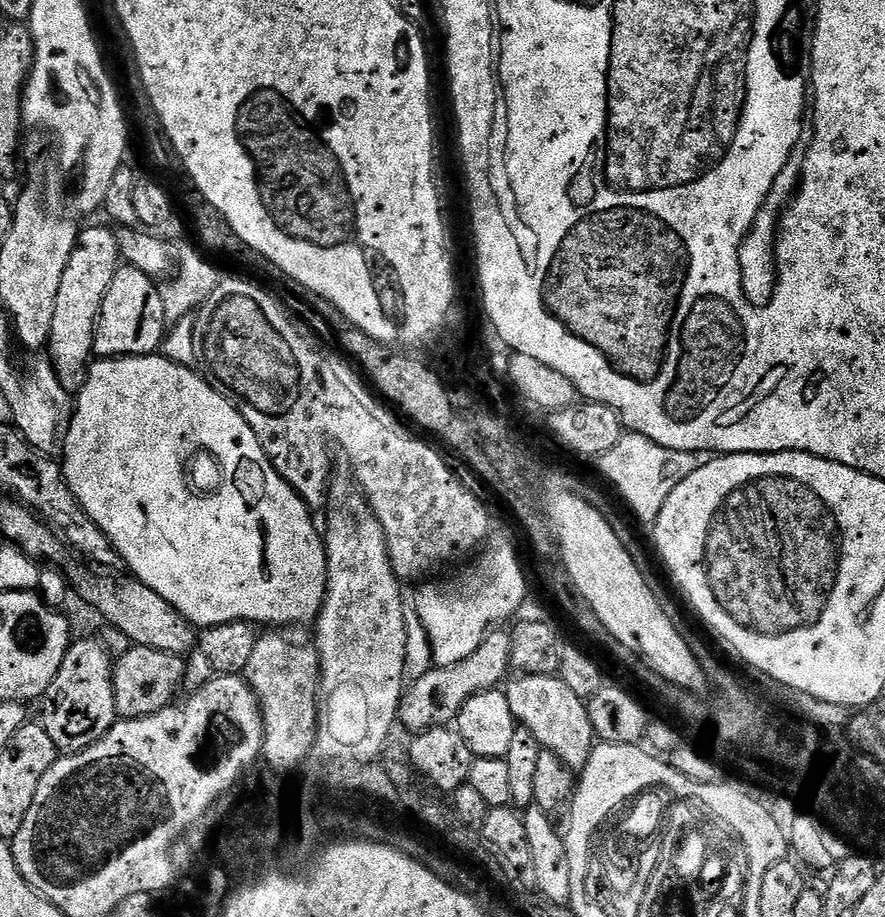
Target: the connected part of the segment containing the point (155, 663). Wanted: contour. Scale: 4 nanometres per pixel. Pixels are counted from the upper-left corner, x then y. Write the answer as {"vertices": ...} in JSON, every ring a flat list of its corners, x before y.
{"vertices":[[129,647,127,652,119,653,112,670,112,681,116,687,116,714,119,719,133,720,158,714,177,699,176,691,181,691,184,682,185,657,178,654,166,654,166,650]]}

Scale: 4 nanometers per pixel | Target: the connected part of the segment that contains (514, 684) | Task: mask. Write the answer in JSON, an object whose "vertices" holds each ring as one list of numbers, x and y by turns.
{"vertices":[[559,675,525,676,509,679,506,684,510,710,519,727,538,738,541,749,554,754,574,774,584,771,594,747,594,733,586,700,574,694]]}

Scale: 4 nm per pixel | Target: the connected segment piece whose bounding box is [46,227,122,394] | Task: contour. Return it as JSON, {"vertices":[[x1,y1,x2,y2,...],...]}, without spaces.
{"vertices":[[111,227,108,228,88,228,79,233,74,254,70,254,70,262,66,262,66,274,62,274,62,286,58,286,58,302,54,302,54,323,50,325,46,352,56,368,60,385,73,394,79,393,88,377,90,361,94,356,92,343,96,333,96,320,100,316,106,290,110,290,110,282,114,282,114,274,122,264,116,233]]}

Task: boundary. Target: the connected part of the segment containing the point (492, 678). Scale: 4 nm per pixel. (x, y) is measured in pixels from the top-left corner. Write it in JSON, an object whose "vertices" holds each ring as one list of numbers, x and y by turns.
{"vertices":[[504,630,489,632,478,646,478,650,470,654,470,658,462,658,462,662,454,666,434,666,429,672,415,677,407,685,404,696,400,699,398,720,401,725,405,724,409,728,409,733,419,734,427,732,430,728,451,725,470,698,474,698,479,692,499,689,505,683,512,663,512,638,507,631,500,631]]}

